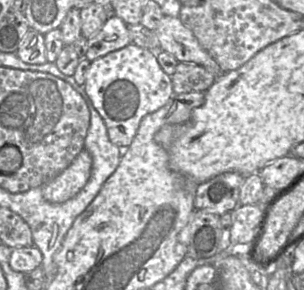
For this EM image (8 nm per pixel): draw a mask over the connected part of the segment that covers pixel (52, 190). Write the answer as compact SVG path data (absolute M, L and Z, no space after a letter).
M83 149L71 164L42 186L42 195L50 203L63 203L74 197L88 182L92 158Z

